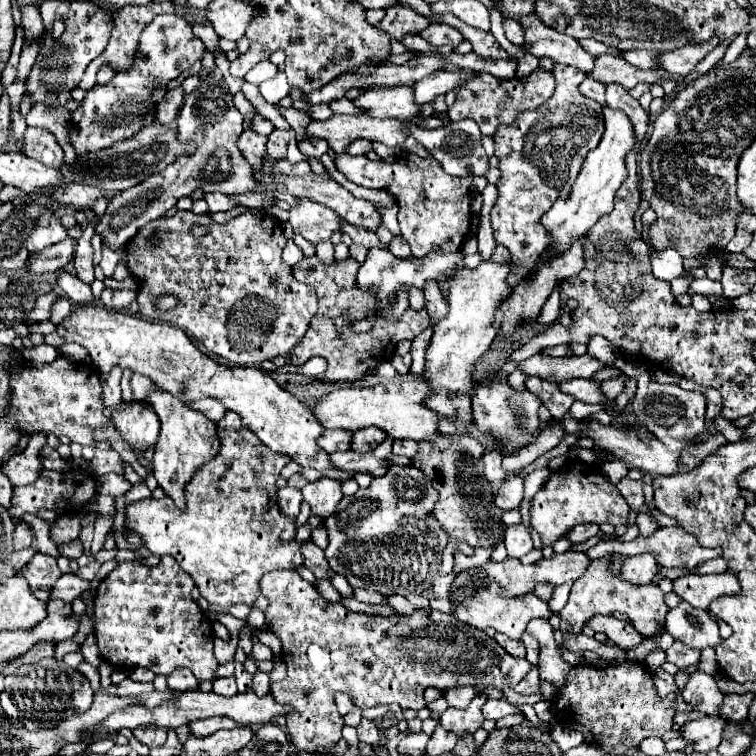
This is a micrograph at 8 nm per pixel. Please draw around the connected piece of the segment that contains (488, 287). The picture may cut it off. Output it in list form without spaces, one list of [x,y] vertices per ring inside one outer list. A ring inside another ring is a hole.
[[[482,261],[476,269],[460,267],[456,275],[448,281],[448,315],[434,325],[434,337],[426,349],[426,377],[430,379],[432,395],[426,399],[426,405],[444,417],[458,417],[460,421],[468,421],[472,417],[468,397],[472,395],[474,381],[474,363],[488,349],[492,339],[496,337],[496,327],[492,327],[492,319],[496,315],[496,307],[512,295],[512,287],[508,287],[508,275],[516,269],[510,261]]]

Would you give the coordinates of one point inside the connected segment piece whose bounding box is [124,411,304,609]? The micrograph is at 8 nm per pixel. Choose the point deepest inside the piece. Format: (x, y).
(231, 532)

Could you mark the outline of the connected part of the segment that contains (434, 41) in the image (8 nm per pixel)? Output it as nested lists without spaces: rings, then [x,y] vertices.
[[[430,23],[426,29],[420,31],[420,35],[430,43],[430,45],[452,45],[452,47],[458,47],[464,37],[460,35],[460,31],[456,31],[452,25],[446,25],[446,23]]]

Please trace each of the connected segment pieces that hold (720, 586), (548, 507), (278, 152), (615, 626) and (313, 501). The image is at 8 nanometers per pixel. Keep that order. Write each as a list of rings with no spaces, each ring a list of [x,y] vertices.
[[[734,573],[684,575],[674,579],[672,583],[674,583],[674,593],[698,609],[708,609],[710,601],[714,601],[716,597],[736,593],[740,589]]]
[[[572,461],[572,471],[554,471],[530,503],[530,523],[542,537],[544,545],[564,537],[578,523],[626,525],[628,513],[630,509],[620,491],[604,481],[596,465],[586,465],[582,461]]]
[[[274,129],[270,135],[268,135],[268,155],[272,159],[284,159],[286,157],[286,149],[288,149],[288,131],[282,131],[282,129]]]
[[[596,615],[596,617],[588,619],[586,627],[590,627],[596,633],[606,633],[608,639],[614,641],[614,645],[618,645],[622,649],[632,649],[644,639],[638,635],[638,631],[632,627],[632,623],[620,621],[612,615]]]
[[[318,479],[314,483],[306,483],[306,487],[302,489],[304,501],[310,505],[312,515],[326,519],[328,515],[334,513],[336,505],[342,499],[342,483],[334,481],[334,479]]]

